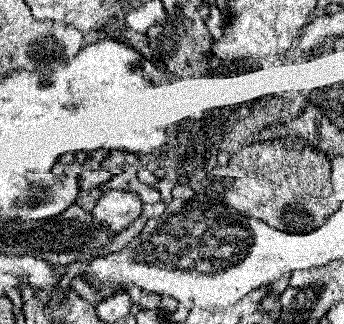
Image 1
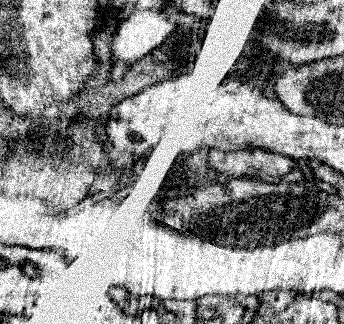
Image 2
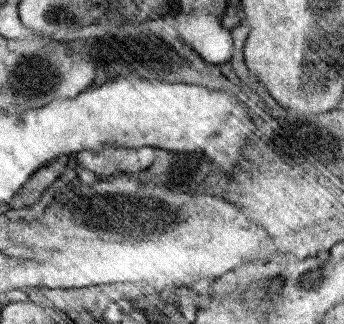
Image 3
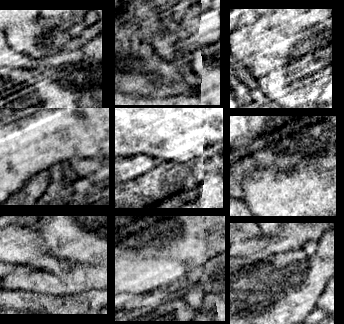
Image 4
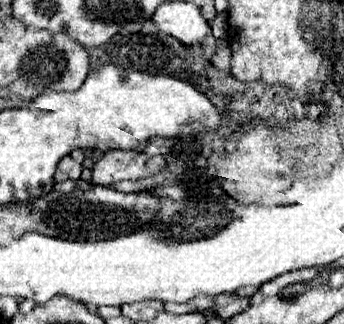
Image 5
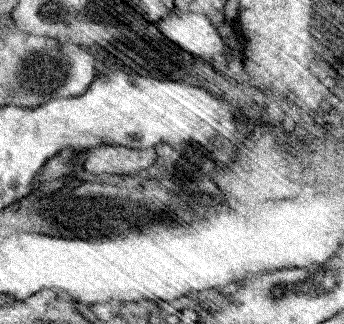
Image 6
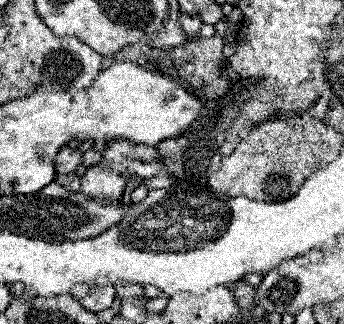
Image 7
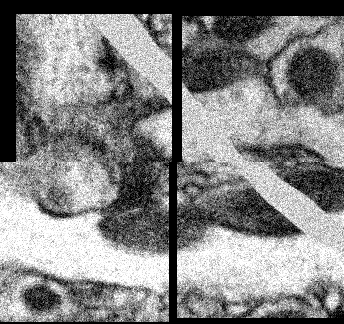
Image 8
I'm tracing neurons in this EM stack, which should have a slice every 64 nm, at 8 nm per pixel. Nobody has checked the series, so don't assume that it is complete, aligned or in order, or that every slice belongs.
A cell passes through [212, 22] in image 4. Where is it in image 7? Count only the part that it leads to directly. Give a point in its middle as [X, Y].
[191, 26]

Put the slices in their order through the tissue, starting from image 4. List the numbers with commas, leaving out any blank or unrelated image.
4, 3, 2, 6, 5, 8, 7, 1

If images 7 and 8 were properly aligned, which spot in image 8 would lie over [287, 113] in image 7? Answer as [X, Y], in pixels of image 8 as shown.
[68, 134]

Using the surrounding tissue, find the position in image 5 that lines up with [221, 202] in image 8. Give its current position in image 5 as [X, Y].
[119, 214]

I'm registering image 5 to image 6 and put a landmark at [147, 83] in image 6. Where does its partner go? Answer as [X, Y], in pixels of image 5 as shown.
[138, 78]

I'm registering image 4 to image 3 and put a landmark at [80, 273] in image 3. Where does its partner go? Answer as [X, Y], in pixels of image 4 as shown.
[73, 279]

